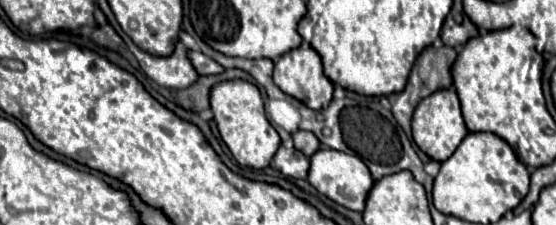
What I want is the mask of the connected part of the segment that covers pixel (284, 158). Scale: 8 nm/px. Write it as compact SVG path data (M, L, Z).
M280 145L274 159L272 159L272 167L278 169L280 173L284 173L286 177L304 179L308 173L310 161L298 149L288 149L288 147Z

